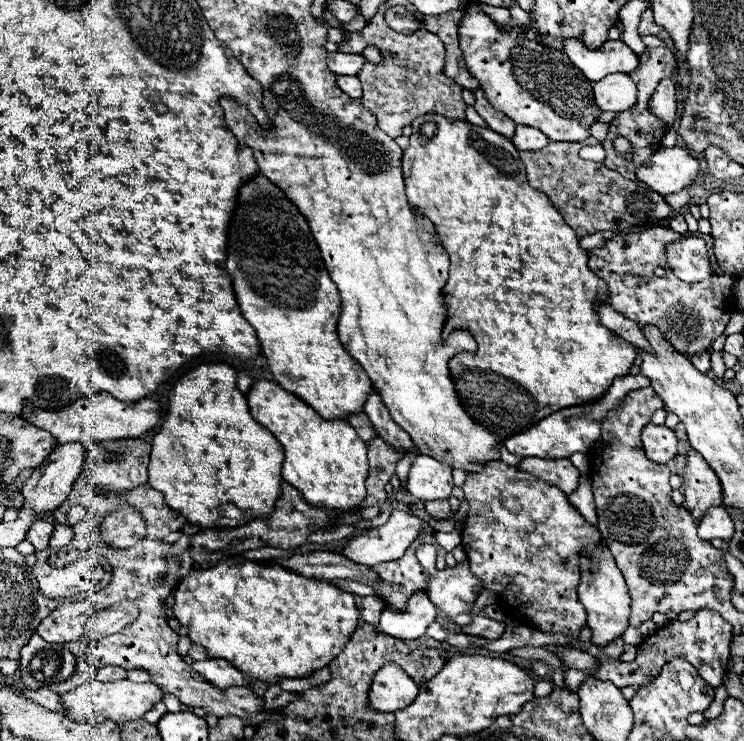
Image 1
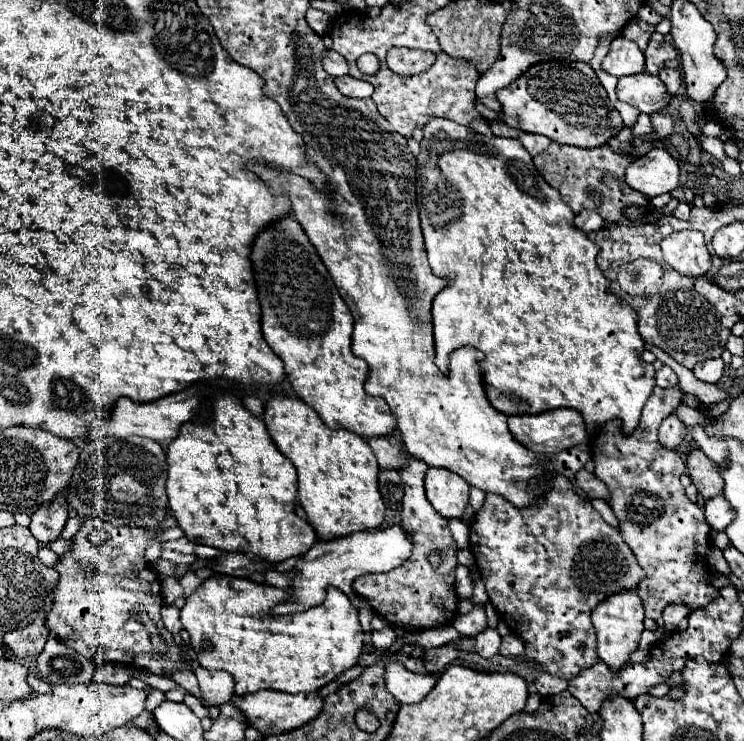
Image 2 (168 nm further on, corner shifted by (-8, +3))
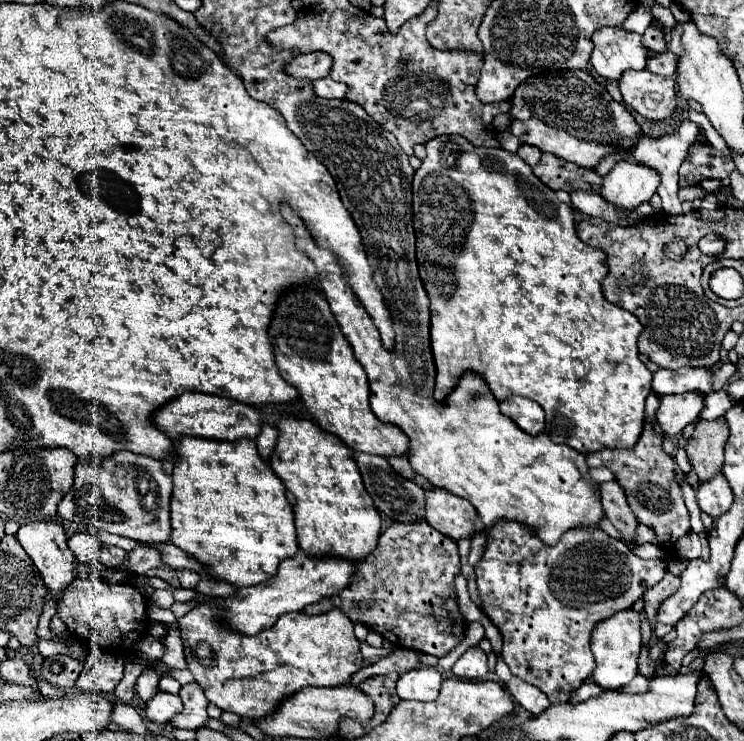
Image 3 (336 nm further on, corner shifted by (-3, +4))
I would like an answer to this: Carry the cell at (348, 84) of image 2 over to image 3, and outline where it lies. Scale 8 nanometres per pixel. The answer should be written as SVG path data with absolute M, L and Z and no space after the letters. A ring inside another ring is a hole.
M320 78L314 80L314 94L318 94L320 98L344 98L346 96L346 84L334 82L332 78Z

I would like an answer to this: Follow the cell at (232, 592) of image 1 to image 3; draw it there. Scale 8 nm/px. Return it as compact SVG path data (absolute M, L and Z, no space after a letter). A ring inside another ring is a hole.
M198 604L194 610L190 610L184 618L180 618L180 634L182 634L182 642L184 642L184 654L186 654L186 662L188 662L188 670L194 674L194 680L202 686L206 698L210 704L218 706L220 710L224 712L234 712L238 716L244 716L244 718L250 718L250 720L262 720L266 716L270 716L278 704L286 698L290 698L292 694L300 692L302 688L306 686L317 686L317 687L335 687L342 686L342 684L348 684L352 674L356 674L360 668L362 668L362 654L360 654L360 642L356 640L354 636L354 624L350 622L350 618L344 614L344 612L328 612L328 614L322 614L322 616L306 616L302 612L292 612L292 614L284 614L272 628L256 634L256 636L244 636L244 634L238 634L238 632L232 632L224 626L220 626L216 620L216 608L212 604Z

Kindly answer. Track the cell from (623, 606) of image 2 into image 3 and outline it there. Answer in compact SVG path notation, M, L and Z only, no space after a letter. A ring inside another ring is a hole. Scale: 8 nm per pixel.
M622 610L608 620L600 622L592 632L592 654L596 660L596 668L592 672L592 680L606 690L624 688L638 674L638 654L640 654L640 618L630 610Z

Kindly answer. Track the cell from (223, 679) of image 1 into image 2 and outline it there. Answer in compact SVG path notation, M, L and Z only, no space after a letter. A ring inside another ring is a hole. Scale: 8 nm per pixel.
M203 667L195 669L199 687L201 687L201 699L203 705L221 705L227 703L231 699L231 685L235 685L235 681L231 681L229 673L223 671L209 671Z

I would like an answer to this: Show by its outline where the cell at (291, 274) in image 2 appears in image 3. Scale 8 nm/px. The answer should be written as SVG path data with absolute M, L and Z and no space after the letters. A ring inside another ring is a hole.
M296 288L288 294L284 294L278 302L272 326L270 326L270 340L274 344L274 354L276 354L276 364L280 370L280 376L292 384L298 392L300 398L306 402L310 414L318 422L318 426L334 436L340 436L340 440L354 452L364 452L372 456L408 456L410 452L410 442L406 440L404 432L392 424L380 422L374 412L370 410L370 390L368 390L368 378L360 362L352 356L352 348L348 340L344 338L324 294L320 294L314 288Z

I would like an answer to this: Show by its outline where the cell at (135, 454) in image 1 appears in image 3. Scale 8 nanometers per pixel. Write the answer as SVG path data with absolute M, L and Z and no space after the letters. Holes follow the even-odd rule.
M118 452L106 458L102 466L92 466L86 462L76 464L74 486L58 504L58 514L64 520L124 538L140 542L168 542L170 498L172 476L164 470L164 462L134 452Z

